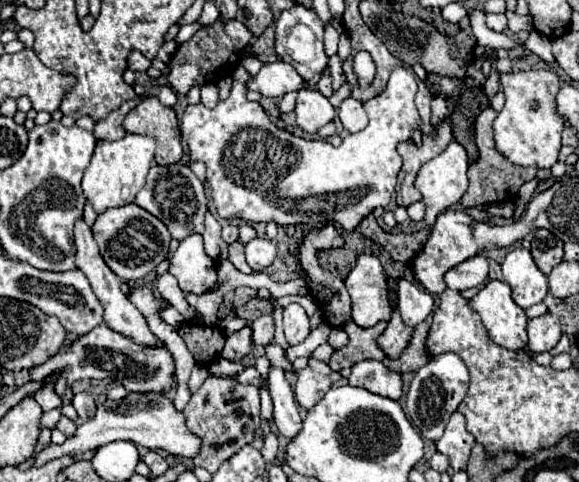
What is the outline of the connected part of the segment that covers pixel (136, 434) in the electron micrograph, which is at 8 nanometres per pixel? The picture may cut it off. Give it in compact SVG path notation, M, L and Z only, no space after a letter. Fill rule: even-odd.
M127 394L123 400L117 400L117 402L105 400L97 408L97 414L93 418L89 418L87 422L83 422L77 428L77 434L73 438L67 438L63 446L51 444L43 452L39 452L35 456L35 466L41 466L43 462L49 462L49 460L65 456L65 454L75 456L85 450L99 448L103 444L117 442L117 440L131 440L137 446L143 446L149 450L165 450L169 454L183 456L183 458L193 458L201 448L199 438L195 438L187 430L183 412L177 412L173 408L173 402L165 394Z

